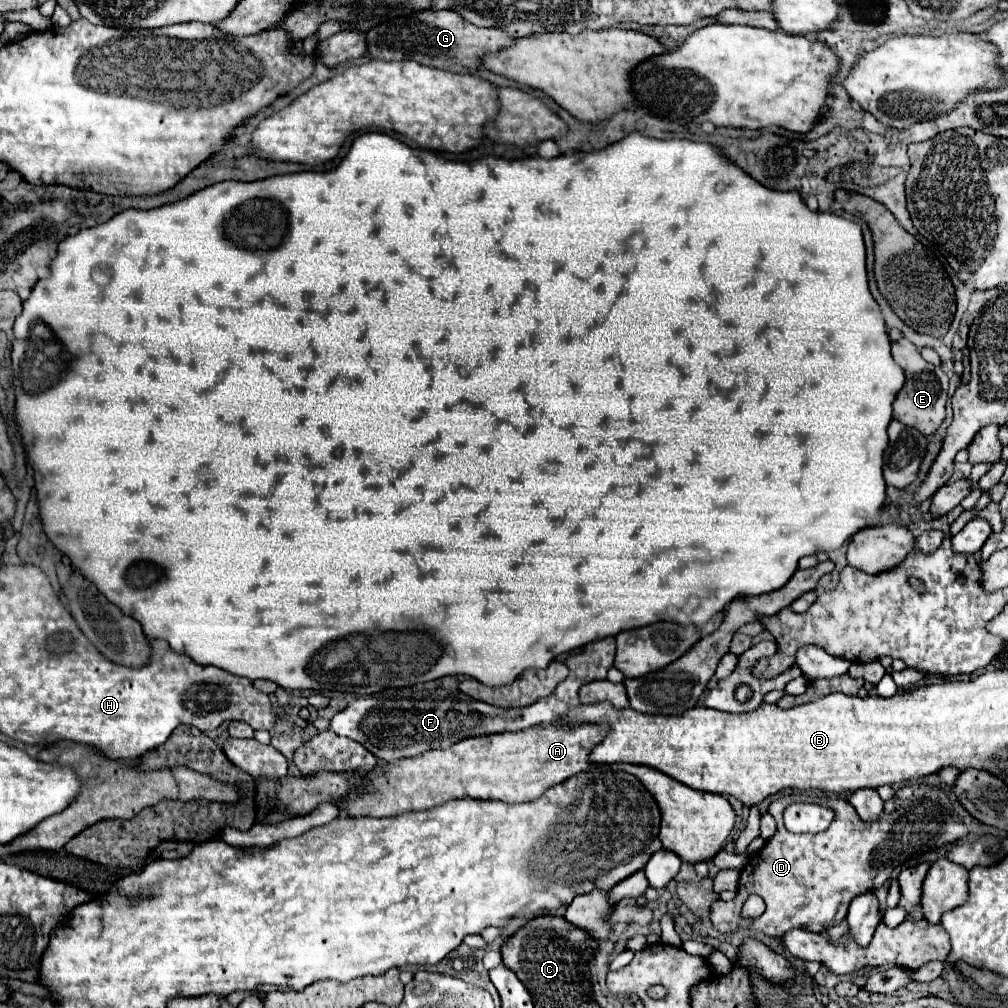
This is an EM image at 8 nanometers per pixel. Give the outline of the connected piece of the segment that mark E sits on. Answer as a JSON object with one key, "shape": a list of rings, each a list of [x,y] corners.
{"shape":[[[905,338],[891,344],[891,356],[905,370],[905,384],[893,402],[893,418],[905,426],[919,430],[925,436],[933,434],[939,428],[939,424],[945,420],[945,400],[947,400],[947,384],[949,384],[947,376],[943,374],[941,368],[927,364],[921,358],[919,350]]]}

